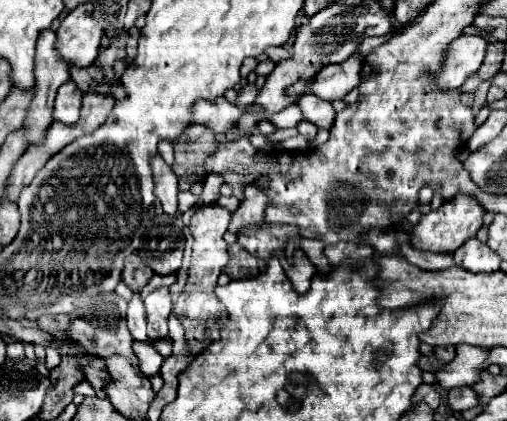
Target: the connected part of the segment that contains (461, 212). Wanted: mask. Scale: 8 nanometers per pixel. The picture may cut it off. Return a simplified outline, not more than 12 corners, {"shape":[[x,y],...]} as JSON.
{"shape":[[457,193],[413,227],[411,245],[453,253],[483,225],[485,209]]}

